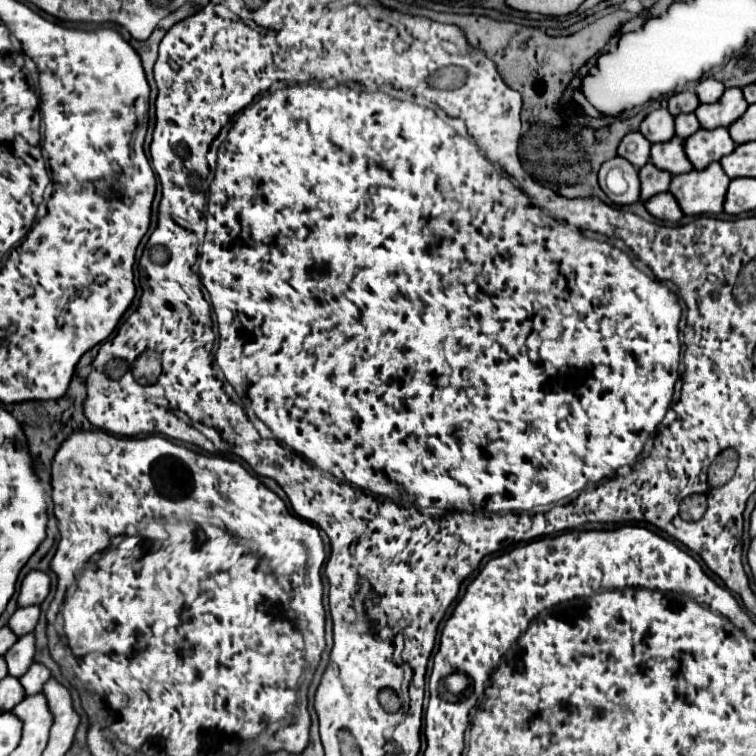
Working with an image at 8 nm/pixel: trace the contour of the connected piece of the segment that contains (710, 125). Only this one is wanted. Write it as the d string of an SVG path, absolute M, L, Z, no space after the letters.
M732 87L726 89L722 99L712 105L700 105L696 109L696 117L702 129L716 129L716 127L730 127L736 119L740 119L746 111L746 103L742 99L742 91Z

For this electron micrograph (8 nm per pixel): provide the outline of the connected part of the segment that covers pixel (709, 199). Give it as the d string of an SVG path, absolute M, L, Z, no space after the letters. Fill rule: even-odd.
M712 163L706 171L690 171L672 177L668 191L674 195L684 215L718 215L722 213L728 183L730 179L720 163Z

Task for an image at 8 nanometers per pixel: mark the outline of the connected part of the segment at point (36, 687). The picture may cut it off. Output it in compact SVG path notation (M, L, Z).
M32 663L30 669L20 677L20 685L26 691L26 697L30 697L30 695L40 693L42 691L42 685L48 679L50 679L50 671L44 665L40 665L40 663Z

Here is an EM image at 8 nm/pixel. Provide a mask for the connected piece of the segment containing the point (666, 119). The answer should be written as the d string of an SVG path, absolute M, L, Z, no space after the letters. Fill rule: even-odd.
M656 109L642 121L640 133L650 143L666 143L674 137L674 117L668 113L668 109Z

